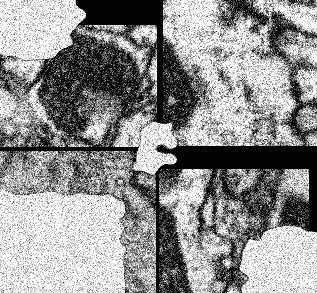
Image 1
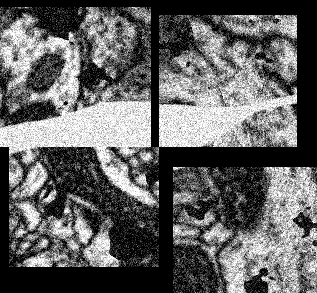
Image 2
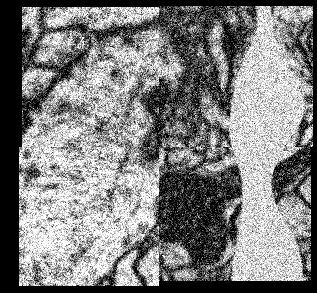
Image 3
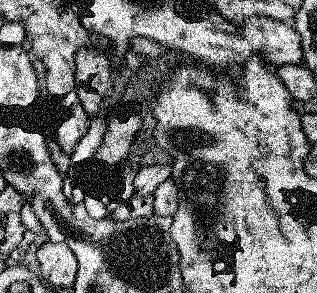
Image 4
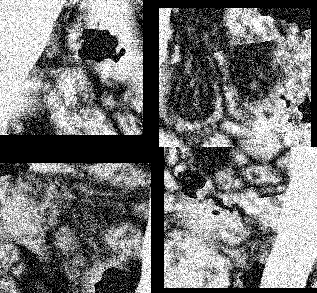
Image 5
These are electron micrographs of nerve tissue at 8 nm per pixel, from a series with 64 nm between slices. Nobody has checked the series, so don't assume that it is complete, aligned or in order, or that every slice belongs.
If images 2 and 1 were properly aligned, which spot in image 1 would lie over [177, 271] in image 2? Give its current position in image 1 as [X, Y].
[99, 64]

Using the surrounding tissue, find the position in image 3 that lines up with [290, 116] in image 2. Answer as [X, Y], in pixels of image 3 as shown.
[50, 98]

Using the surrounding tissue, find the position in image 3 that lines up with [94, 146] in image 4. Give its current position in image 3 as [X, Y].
[222, 107]

